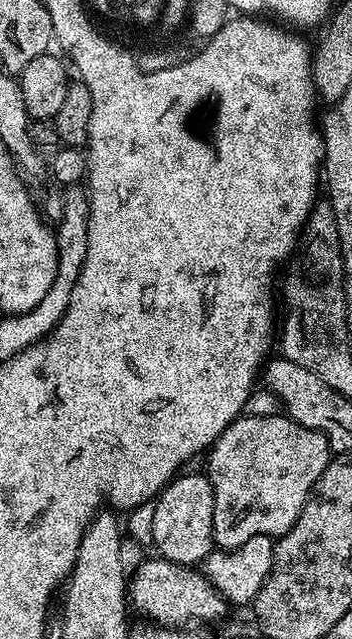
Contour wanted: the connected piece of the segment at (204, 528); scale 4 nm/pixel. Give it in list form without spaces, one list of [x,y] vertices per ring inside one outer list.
[[[189,472],[174,477],[156,498],[153,505],[154,522],[151,523],[154,532],[152,548],[166,561],[197,567],[215,549],[213,544],[215,499],[213,484],[209,482],[208,476],[204,472]]]

